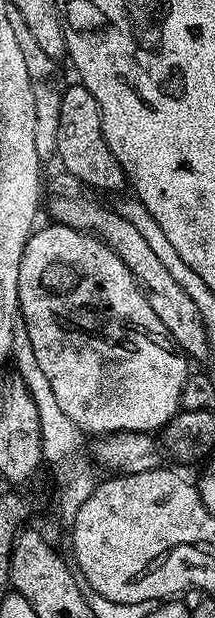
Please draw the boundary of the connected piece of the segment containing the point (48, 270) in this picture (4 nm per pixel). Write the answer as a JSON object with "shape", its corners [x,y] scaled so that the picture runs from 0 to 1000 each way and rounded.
{"shape":[[[270,362],[233,364],[205,372],[167,371],[144,387],[116,395],[88,435],[88,505],[135,537],[135,550],[153,550],[153,570],[172,574],[172,589],[191,589],[191,602],[228,608],[228,628],[247,628],[247,641],[265,641],[265,650],[284,654],[284,663],[302,667],[302,673],[321,673],[321,680],[340,680],[340,686],[363,689],[372,697],[405,701],[409,696],[433,702],[428,706],[512,706],[586,697],[753,697],[777,684],[837,668],[842,634],[860,628],[860,615],[879,604],[874,574],[814,558],[767,524],[749,524],[730,505],[712,505],[698,481],[647,461],[619,440],[600,440],[581,426],[479,390],[405,377],[400,372],[344,372]]]}

